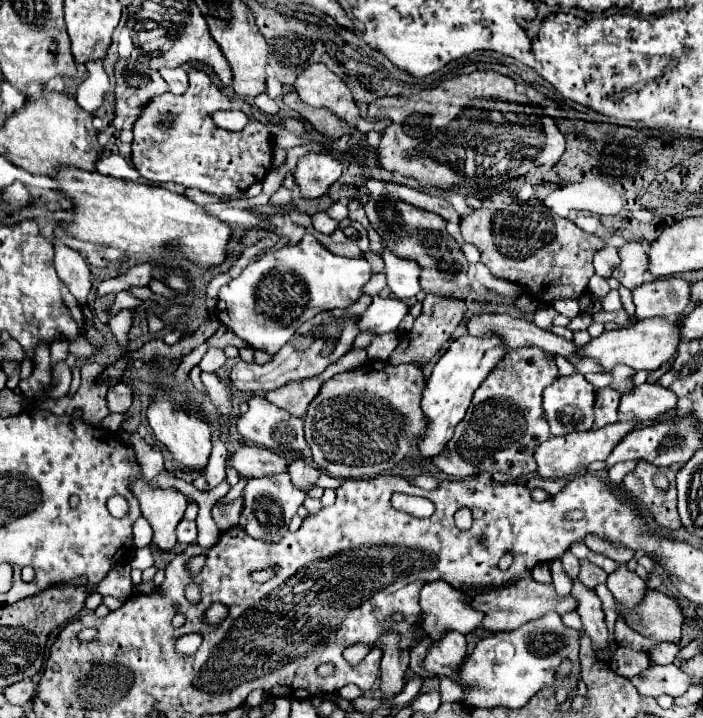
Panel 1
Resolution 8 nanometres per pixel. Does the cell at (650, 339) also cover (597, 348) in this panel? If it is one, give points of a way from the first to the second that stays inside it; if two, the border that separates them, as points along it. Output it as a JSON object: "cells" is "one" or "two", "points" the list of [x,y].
{"cells":"one","points":[[639,343]]}

